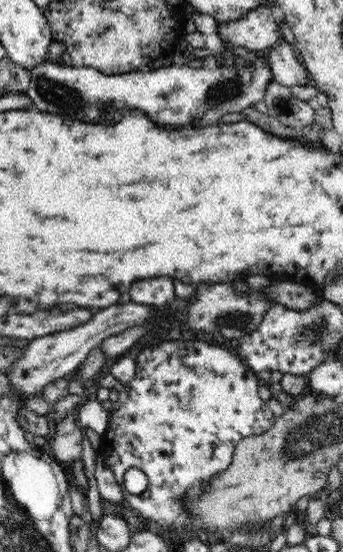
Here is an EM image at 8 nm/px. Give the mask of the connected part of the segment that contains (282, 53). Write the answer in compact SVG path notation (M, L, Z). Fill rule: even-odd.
M284 39L263 54L270 65L273 80L283 86L307 86L310 83L308 71L289 42Z

